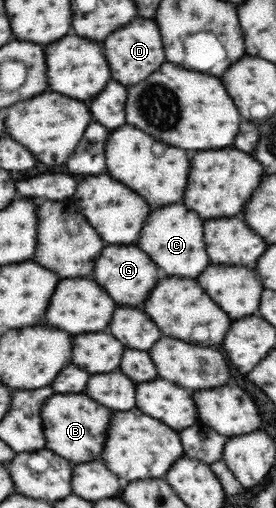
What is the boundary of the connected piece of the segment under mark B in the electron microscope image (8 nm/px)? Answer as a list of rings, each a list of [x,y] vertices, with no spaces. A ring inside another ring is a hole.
[[[67,393],[67,395],[53,395],[45,405],[41,407],[41,419],[43,419],[43,431],[47,437],[47,449],[53,449],[57,455],[75,461],[95,461],[101,457],[101,451],[105,447],[105,431],[109,425],[111,409],[105,409],[97,401],[89,399],[85,393]]]

